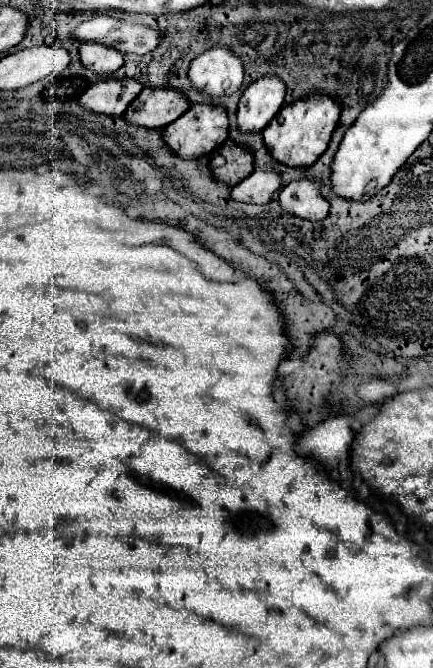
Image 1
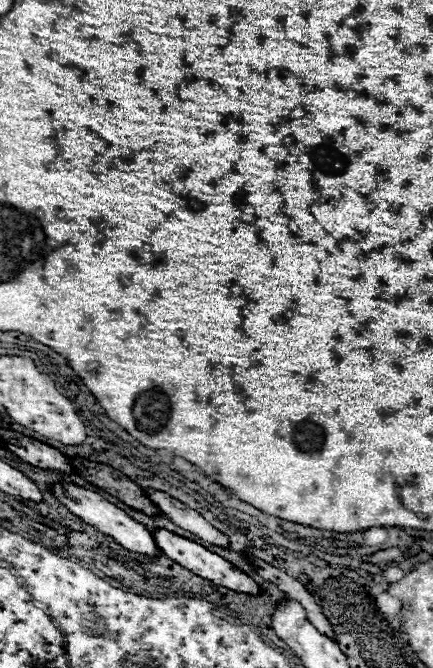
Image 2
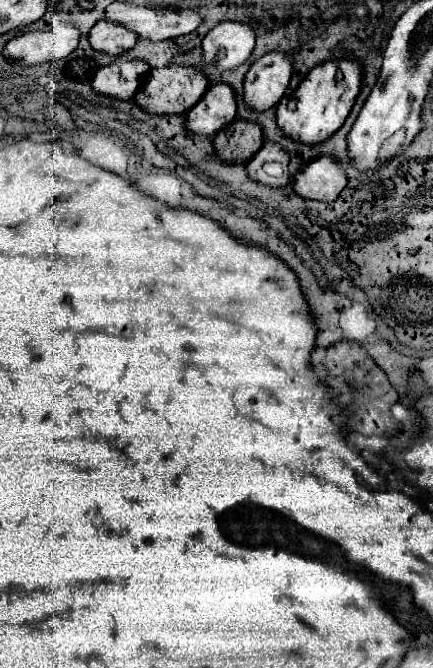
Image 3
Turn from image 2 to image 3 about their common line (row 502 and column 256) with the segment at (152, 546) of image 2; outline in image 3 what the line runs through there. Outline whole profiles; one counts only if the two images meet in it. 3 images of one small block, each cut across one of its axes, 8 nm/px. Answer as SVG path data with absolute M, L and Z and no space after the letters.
M270 52L258 58L244 80L244 102L256 112L264 112L276 106L292 76L292 64L286 54Z

